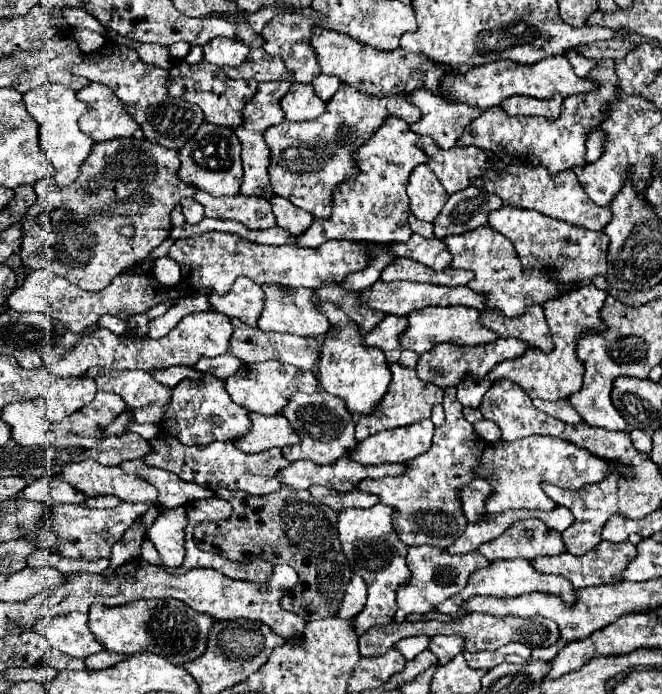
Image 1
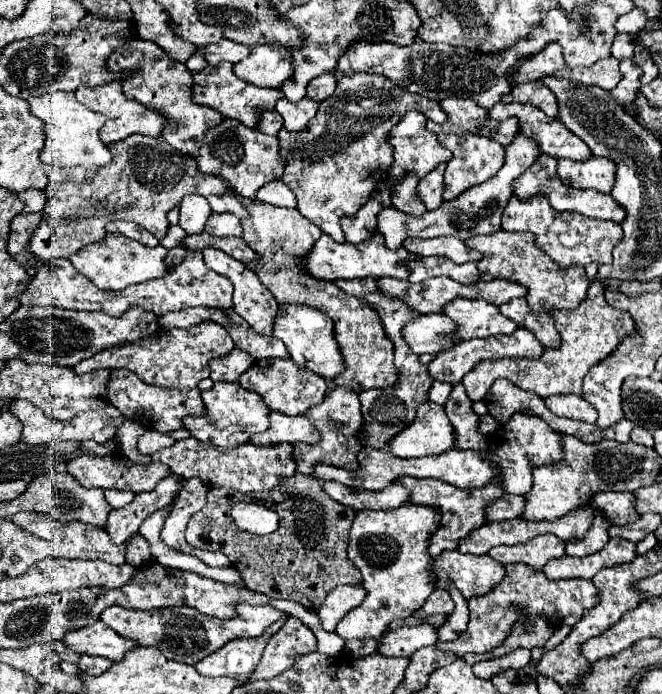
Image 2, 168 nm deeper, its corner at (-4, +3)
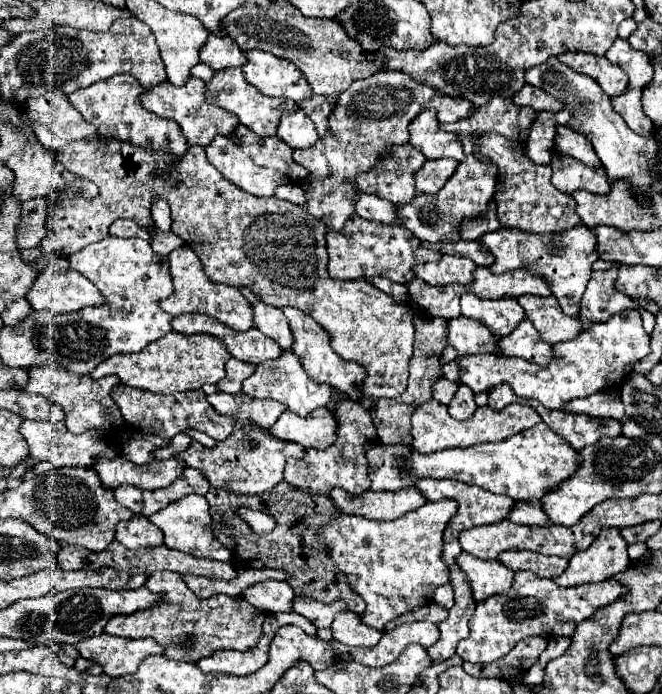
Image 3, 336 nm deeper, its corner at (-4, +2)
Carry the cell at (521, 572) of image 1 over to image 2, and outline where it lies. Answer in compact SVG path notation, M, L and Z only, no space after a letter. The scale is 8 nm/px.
M510 564L506 566L506 576L500 584L496 584L488 594L474 596L468 600L470 608L470 624L468 630L458 636L458 640L452 642L436 642L442 650L450 650L456 656L464 656L468 652L474 654L486 654L506 640L506 636L512 632L512 626L518 618L536 614L546 618L550 624L568 624L574 626L582 612L596 606L600 602L600 592L594 586L592 580L582 578L570 578L570 580L548 580L542 572L536 572L534 568L526 564Z

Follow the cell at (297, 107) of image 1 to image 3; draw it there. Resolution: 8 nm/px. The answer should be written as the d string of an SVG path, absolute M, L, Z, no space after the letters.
M302 109L284 113L276 135L294 149L306 149L318 139L314 123L310 121L310 117L306 117L306 113L302 113Z

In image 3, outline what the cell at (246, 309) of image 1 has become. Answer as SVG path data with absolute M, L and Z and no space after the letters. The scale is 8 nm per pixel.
M240 289L240 293L250 301L254 309L254 327L258 327L266 337L274 339L278 345L282 345L282 349L288 349L292 333L284 313L272 305L266 305L264 301L258 301L258 297L250 293L250 289Z

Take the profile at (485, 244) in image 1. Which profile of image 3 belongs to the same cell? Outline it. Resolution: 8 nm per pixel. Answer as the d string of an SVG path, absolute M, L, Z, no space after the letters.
M574 227L564 233L528 233L520 229L498 229L482 235L482 245L494 255L494 263L490 265L492 273L506 273L514 269L530 269L534 275L542 275L542 279L550 285L552 295L560 301L560 307L566 315L578 317L580 299L590 281L592 269L590 265L598 259L594 245L596 235L588 227Z

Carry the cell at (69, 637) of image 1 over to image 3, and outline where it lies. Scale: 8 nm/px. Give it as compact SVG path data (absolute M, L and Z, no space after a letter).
M108 633L88 637L80 641L76 649L84 659L98 663L110 677L134 673L148 655L164 653L154 639L122 639Z

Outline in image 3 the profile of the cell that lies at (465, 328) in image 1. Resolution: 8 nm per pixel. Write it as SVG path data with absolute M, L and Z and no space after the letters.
M466 293L462 295L460 305L462 305L464 317L482 321L496 337L506 337L526 317L524 309L518 305L514 297L490 301L490 299L482 299L472 293Z

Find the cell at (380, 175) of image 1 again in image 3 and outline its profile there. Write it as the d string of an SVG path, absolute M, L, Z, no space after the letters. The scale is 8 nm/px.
M422 111L418 117L414 117L412 123L408 125L408 133L410 133L410 145L422 151L426 159L440 159L440 157L450 157L456 161L464 159L464 151L458 137L438 127L434 111Z

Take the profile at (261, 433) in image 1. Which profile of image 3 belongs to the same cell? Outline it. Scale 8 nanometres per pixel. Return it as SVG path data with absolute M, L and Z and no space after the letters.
M320 407L310 417L298 417L290 411L284 411L282 417L270 427L270 435L286 441L300 443L310 449L326 449L334 443L336 421L330 409Z

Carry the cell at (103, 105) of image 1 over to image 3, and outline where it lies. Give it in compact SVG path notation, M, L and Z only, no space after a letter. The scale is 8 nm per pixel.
M116 75L112 79L98 81L94 85L90 85L90 87L78 89L78 91L70 93L68 99L82 113L82 117L88 123L98 127L98 133L102 137L106 137L106 139L130 141L130 143L146 147L150 151L166 147L174 155L186 153L188 145L186 145L186 139L184 139L178 123L170 121L170 119L162 119L162 117L146 111L140 105L140 99L138 99L142 91L144 89L140 87L140 83L132 75Z

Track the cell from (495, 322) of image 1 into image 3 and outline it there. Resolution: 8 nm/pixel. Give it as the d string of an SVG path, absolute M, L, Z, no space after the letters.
M522 295L518 303L526 311L526 319L534 323L540 337L550 343L562 343L578 337L582 325L574 317L566 317L558 305L556 297L536 297L536 295Z

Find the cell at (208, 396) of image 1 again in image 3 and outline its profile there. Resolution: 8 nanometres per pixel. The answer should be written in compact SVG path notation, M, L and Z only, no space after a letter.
M212 393L206 397L210 401L210 405L226 415L226 417L234 417L238 421L236 429L242 429L244 423L254 423L260 425L262 429L270 429L270 425L274 425L274 421L286 411L286 405L278 403L278 401L270 401L270 399L252 399L246 397L244 393Z

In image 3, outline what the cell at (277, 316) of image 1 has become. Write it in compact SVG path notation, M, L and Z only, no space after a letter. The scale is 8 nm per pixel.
M286 307L286 309L282 309L282 313L286 315L286 319L290 323L292 337L294 337L292 351L294 351L294 355L298 355L306 373L318 383L328 383L328 385L340 389L342 393L346 393L348 397L360 399L360 393L356 387L366 377L366 369L362 365L358 365L354 361L346 361L338 353L334 353L332 345L330 345L330 333L326 333L326 329L322 329L308 313L302 313L300 309L294 309L294 307Z

